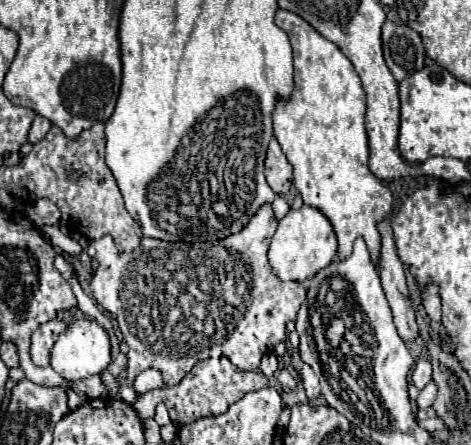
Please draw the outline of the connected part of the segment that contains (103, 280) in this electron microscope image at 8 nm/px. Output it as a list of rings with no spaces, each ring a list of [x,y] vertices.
[[[262,205],[262,207],[258,209],[258,213],[252,217],[252,221],[250,221],[240,233],[230,235],[230,237],[226,237],[226,239],[222,239],[222,241],[216,241],[216,243],[210,243],[210,241],[206,241],[206,243],[184,243],[184,241],[170,243],[170,241],[160,241],[160,239],[148,239],[148,237],[144,237],[144,239],[142,239],[142,245],[138,247],[138,251],[132,251],[132,253],[122,253],[122,251],[118,251],[118,247],[114,245],[114,239],[112,239],[110,235],[104,235],[104,237],[100,237],[100,239],[96,239],[96,241],[90,243],[90,247],[88,247],[86,253],[88,253],[90,259],[96,259],[96,261],[98,261],[96,273],[94,273],[92,281],[90,281],[94,299],[98,301],[98,305],[102,305],[106,311],[110,311],[110,313],[116,317],[116,321],[118,321],[118,325],[120,325],[120,331],[122,331],[122,335],[124,335],[124,341],[126,341],[126,345],[130,347],[130,351],[128,351],[128,355],[126,355],[126,357],[128,357],[128,367],[126,367],[126,373],[128,373],[128,375],[126,375],[126,379],[134,381],[134,377],[136,377],[138,373],[142,373],[142,371],[146,371],[148,367],[152,367],[152,369],[158,369],[158,371],[162,373],[162,379],[164,379],[166,385],[178,385],[178,383],[186,377],[186,373],[192,371],[192,367],[194,367],[198,361],[202,361],[202,359],[206,359],[206,357],[212,357],[214,345],[216,345],[216,357],[218,357],[218,355],[224,355],[224,353],[228,351],[230,361],[232,361],[238,369],[242,369],[242,371],[258,371],[260,359],[262,359],[266,353],[274,351],[274,347],[276,347],[278,343],[286,341],[286,323],[288,323],[288,321],[296,321],[298,309],[300,309],[300,305],[306,301],[306,289],[304,289],[302,283],[298,283],[298,281],[282,283],[282,281],[272,273],[272,269],[270,269],[270,263],[268,263],[266,253],[268,253],[270,239],[272,239],[274,231],[276,231],[276,225],[278,225],[278,221],[276,221],[276,217],[274,217],[272,207],[270,207],[270,205]]]

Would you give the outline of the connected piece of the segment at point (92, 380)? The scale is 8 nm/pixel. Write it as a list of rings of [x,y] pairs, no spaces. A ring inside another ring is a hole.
[[[94,375],[94,377],[88,377],[88,379],[82,379],[82,381],[72,381],[76,385],[78,391],[90,395],[90,397],[104,397],[106,395],[106,389],[100,381],[100,375]]]

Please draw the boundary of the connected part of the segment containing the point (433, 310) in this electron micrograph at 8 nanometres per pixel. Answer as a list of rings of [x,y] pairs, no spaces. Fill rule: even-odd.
[[[428,285],[426,293],[424,293],[424,301],[422,301],[428,317],[432,319],[432,323],[440,323],[440,295],[438,295],[438,285]]]

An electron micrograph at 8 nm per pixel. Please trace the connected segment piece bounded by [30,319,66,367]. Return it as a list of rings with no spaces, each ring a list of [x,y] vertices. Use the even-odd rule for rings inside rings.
[[[52,319],[44,325],[40,325],[34,333],[32,333],[32,361],[34,365],[46,367],[50,365],[50,349],[54,347],[54,341],[58,339],[58,335],[66,329],[66,323],[62,319]]]

